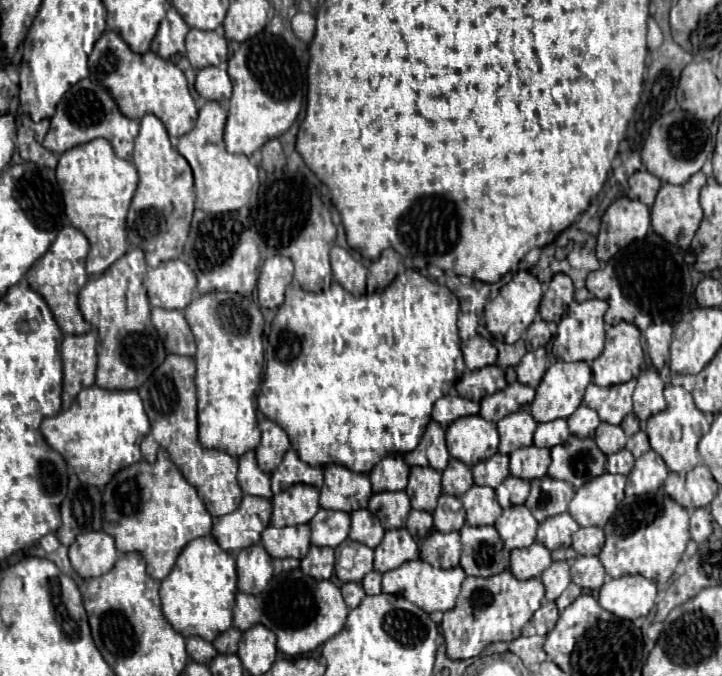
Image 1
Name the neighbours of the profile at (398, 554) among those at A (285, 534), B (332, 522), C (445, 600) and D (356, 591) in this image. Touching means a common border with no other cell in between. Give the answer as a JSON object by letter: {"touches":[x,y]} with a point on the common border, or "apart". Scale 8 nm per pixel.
{"A":"apart","B":"apart","C":{"touches":[399,565]},"D":"apart"}

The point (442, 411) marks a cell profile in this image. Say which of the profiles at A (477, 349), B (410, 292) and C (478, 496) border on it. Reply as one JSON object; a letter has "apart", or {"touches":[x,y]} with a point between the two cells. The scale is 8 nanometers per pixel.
{"A":"apart","B":{"touches":[435,401]},"C":"apart"}

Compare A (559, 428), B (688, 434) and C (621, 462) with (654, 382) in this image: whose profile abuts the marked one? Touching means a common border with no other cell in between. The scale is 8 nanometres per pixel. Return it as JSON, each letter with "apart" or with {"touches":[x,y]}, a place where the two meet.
{"A":"apart","B":{"touches":[656,412]},"C":"apart"}

